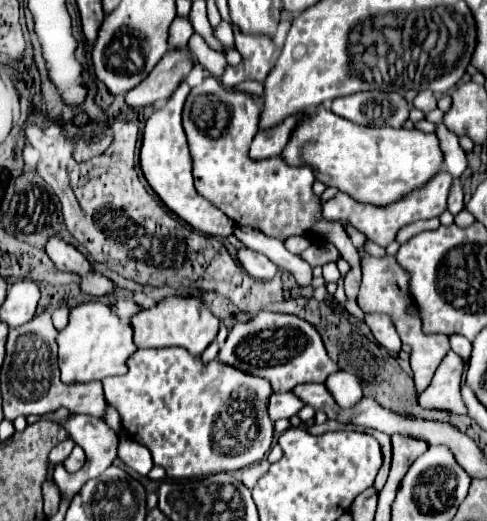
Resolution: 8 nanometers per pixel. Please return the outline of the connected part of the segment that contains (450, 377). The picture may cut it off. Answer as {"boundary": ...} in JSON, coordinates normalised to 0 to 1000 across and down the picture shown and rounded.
{"boundary":[[[920,674],[903,704],[895,708],[883,739],[862,758],[862,777],[875,785],[920,785],[928,793],[957,797],[957,781],[945,762],[945,731],[953,716],[953,689],[932,674]]]}

